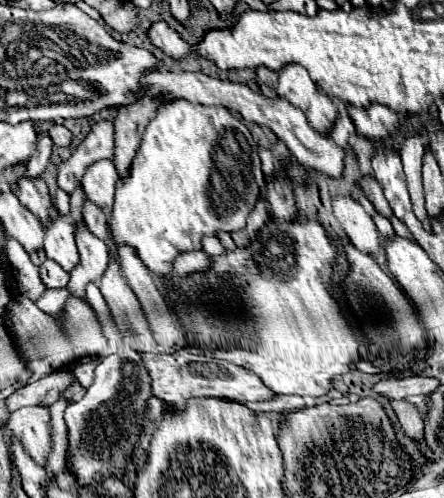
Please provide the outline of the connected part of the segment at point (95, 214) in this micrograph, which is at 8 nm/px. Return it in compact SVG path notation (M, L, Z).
M86 201L86 205L84 205L84 219L86 219L86 227L90 227L90 233L94 237L106 239L108 221L106 221L106 215L102 213L100 207L96 207L94 203Z

